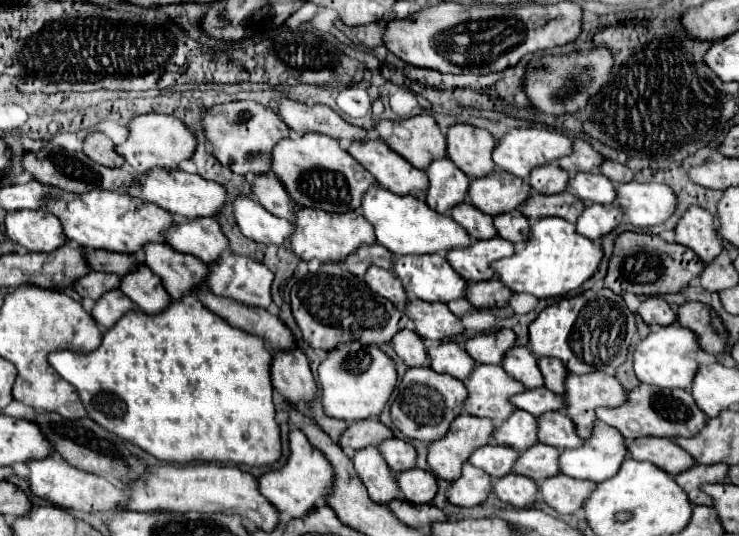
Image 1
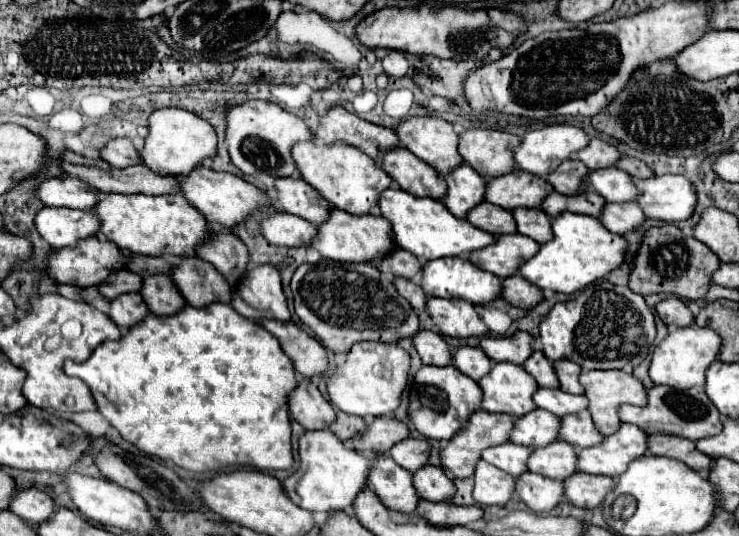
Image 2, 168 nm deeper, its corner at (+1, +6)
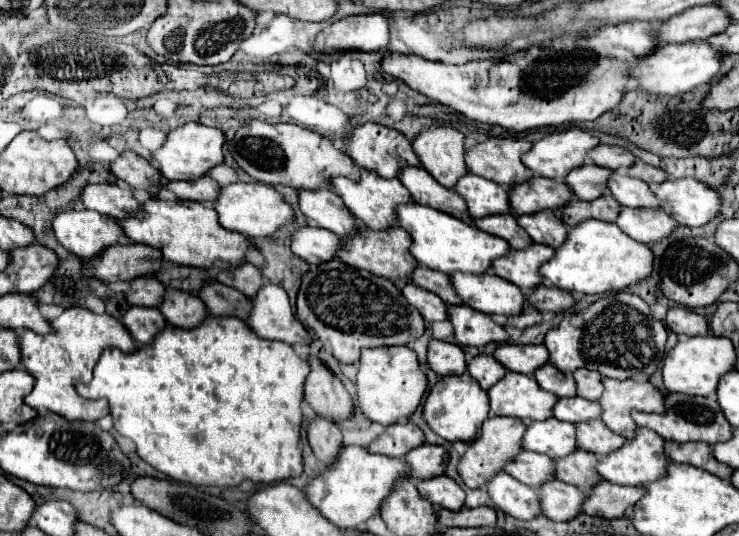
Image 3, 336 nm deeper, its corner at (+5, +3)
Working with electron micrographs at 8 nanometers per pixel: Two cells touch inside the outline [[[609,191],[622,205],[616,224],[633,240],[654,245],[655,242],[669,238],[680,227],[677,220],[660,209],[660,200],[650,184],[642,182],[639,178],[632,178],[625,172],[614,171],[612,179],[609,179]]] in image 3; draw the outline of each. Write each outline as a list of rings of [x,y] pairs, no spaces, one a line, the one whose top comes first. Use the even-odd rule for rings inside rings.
[[[614,171],[612,179],[609,179],[609,191],[622,207],[660,208],[660,200],[650,184],[625,172]]]
[[[622,207],[616,224],[633,240],[649,245],[669,238],[680,227],[677,220],[660,208]]]

